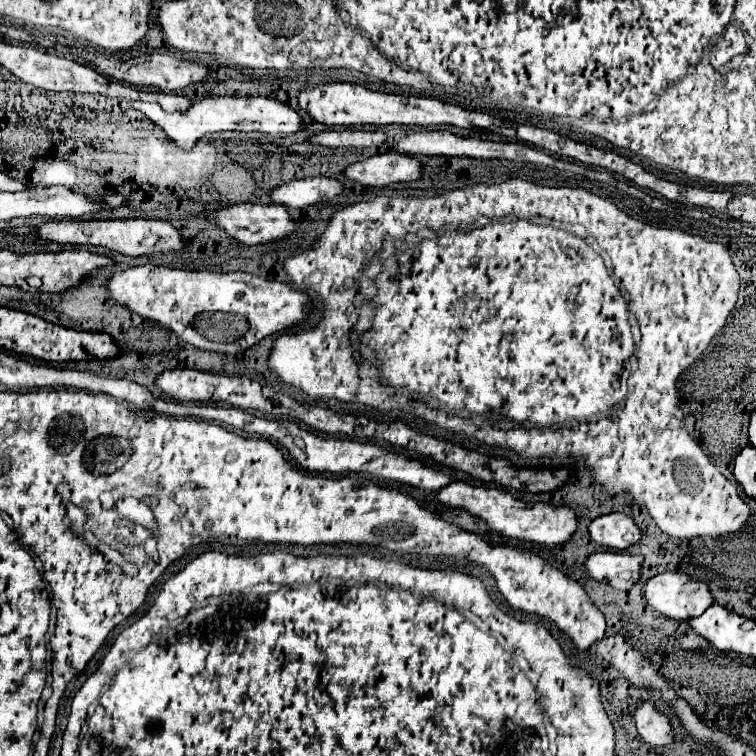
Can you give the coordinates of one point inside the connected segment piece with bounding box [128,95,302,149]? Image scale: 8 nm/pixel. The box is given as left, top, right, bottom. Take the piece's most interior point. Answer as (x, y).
(210, 114)

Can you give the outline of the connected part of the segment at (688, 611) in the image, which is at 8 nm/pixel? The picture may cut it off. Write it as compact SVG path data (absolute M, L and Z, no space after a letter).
M670 571L644 583L644 599L654 611L670 619L698 617L714 603L704 581Z

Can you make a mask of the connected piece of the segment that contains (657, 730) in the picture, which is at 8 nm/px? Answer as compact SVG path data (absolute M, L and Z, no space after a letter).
M642 703L636 709L636 727L638 733L650 745L668 745L672 739L672 729L666 715L660 715L652 703Z

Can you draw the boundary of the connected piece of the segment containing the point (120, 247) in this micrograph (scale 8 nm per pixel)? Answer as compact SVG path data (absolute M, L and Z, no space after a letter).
M52 219L36 227L36 233L40 239L56 241L62 245L98 245L108 251L118 251L132 257L146 255L146 253L178 251L184 245L180 233L170 223L154 221L154 219L90 219L90 221Z

